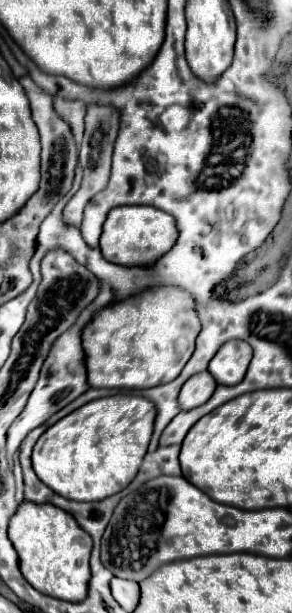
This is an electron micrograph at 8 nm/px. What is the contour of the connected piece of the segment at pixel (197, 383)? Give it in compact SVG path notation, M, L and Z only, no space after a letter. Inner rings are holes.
M208 371L192 375L182 385L182 391L180 391L180 397L178 397L180 409L188 411L188 409L194 409L198 405L204 405L212 397L214 389L216 389L216 381L212 379L212 375Z

